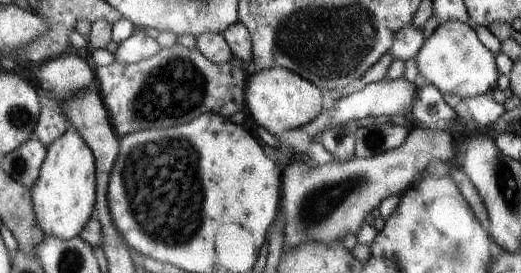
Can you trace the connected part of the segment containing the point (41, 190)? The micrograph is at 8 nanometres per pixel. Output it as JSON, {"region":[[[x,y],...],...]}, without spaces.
{"region":[[[67,130],[47,147],[47,156],[37,182],[29,189],[37,224],[44,237],[69,240],[79,235],[94,217],[96,184],[95,157],[79,132]]]}

